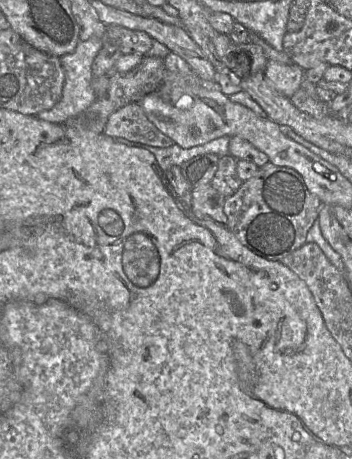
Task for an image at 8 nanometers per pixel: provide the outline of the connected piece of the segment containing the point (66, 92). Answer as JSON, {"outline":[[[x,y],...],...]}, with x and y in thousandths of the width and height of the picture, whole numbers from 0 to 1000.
{"outline":[[[261,81],[244,89],[224,89],[210,113],[170,124],[173,142],[185,157],[185,179],[170,220],[145,237],[102,251],[114,261],[142,268],[182,270],[247,237],[276,214],[261,192],[261,139],[293,102],[290,83]]]}

